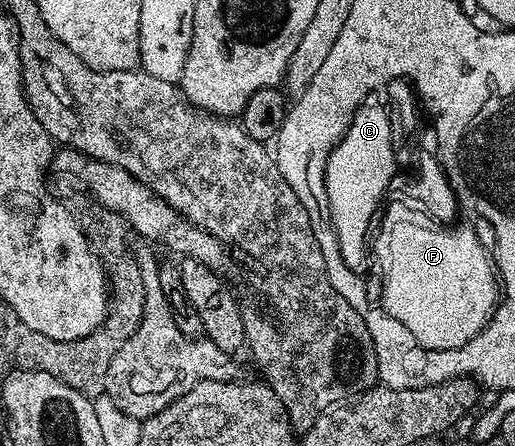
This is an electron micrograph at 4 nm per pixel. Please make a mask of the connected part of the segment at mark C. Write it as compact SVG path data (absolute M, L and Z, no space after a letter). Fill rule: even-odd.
M358 99L342 135L334 139L334 147L326 153L326 163L322 165L322 191L326 191L327 222L334 235L335 246L343 267L350 269L362 257L362 233L368 219L380 215L370 215L372 207L388 201L388 193L394 189L396 165L398 165L398 119L396 101L392 101L384 111L370 109L370 99Z

